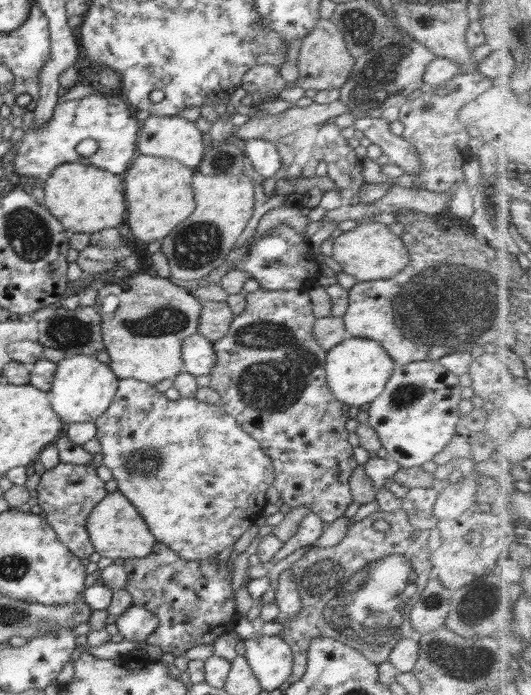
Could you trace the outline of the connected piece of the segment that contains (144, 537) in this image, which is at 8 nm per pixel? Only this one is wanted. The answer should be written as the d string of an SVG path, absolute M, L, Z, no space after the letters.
M118 491L107 493L96 504L94 510L88 515L86 530L94 550L100 557L112 560L146 558L148 554L152 554L153 546L157 542L137 509Z

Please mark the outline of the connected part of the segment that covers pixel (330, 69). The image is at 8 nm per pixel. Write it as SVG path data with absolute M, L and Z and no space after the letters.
M320 19L316 27L302 39L302 45L297 58L300 73L296 87L310 90L340 89L351 74L355 65L355 56L348 50L340 29L330 20Z

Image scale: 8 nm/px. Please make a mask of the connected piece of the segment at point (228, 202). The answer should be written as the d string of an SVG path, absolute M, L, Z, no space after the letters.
M195 172L192 179L197 207L182 224L163 238L159 250L168 259L170 274L180 280L198 280L214 268L222 266L238 236L244 232L252 218L254 183L244 175L208 176Z

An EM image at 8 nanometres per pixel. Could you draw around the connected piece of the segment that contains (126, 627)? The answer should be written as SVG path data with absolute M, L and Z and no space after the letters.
M132 605L123 614L117 616L114 624L122 634L123 640L142 642L156 630L159 619L144 606Z

